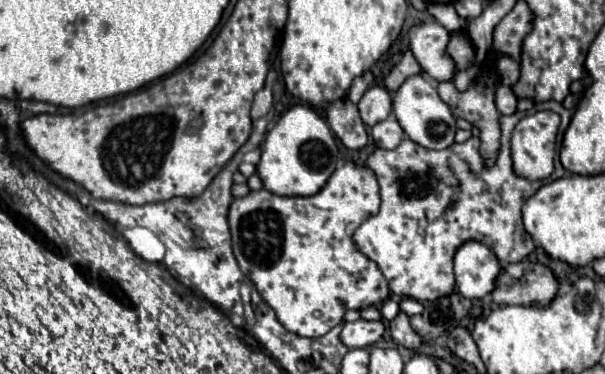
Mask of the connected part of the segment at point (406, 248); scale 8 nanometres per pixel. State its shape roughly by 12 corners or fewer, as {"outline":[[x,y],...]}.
{"outline":[[510,134],[484,170],[478,138],[404,138],[368,158],[380,212],[354,232],[398,296],[454,292],[452,254],[502,266],[536,250]]}

